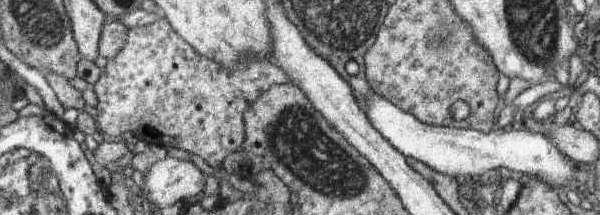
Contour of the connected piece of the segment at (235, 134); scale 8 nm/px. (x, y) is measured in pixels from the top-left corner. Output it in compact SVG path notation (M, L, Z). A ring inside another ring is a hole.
M161 16L151 24L129 29L122 51L115 58L108 59L100 70L99 79L94 84L98 98L98 136L116 140L121 139L125 132L133 132L147 143L185 149L202 158L213 169L220 169L223 160L239 150L245 140L245 113L267 88L289 82L287 72L272 60L252 58L245 60L239 68L225 68L218 61L199 53L174 31L170 21Z

